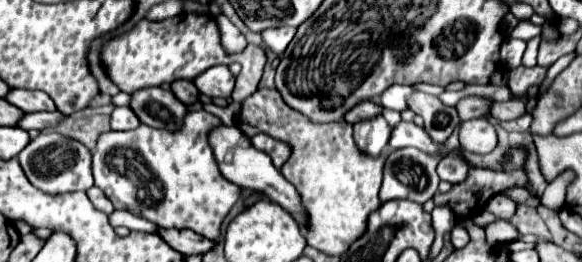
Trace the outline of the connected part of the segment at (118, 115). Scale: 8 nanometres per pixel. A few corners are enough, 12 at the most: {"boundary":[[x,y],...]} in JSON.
{"boundary":[[115,107],[113,131],[139,127],[139,119],[129,107]]}

